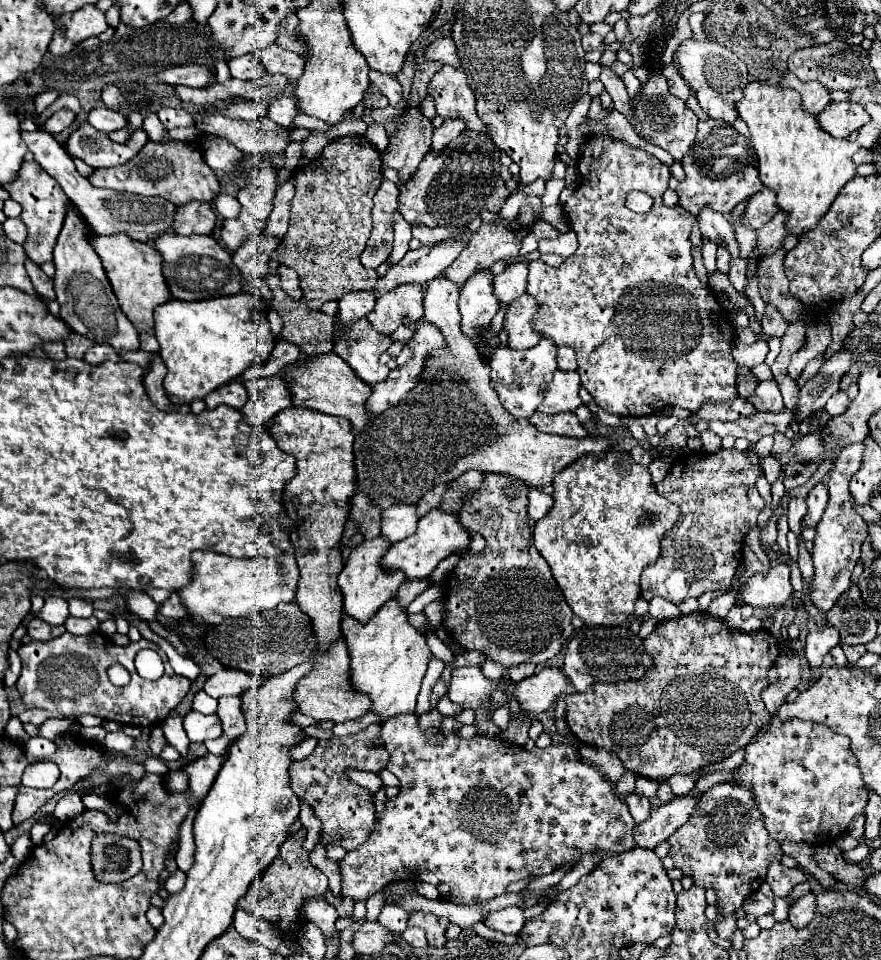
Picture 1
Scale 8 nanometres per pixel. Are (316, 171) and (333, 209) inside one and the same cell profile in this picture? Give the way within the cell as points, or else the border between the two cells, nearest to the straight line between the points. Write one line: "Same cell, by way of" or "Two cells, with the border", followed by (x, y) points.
Same cell, by way of (328, 205)

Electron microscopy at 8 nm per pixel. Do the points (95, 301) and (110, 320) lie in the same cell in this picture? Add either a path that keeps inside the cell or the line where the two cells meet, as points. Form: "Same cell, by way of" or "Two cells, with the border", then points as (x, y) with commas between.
Same cell, by way of (98, 314)

